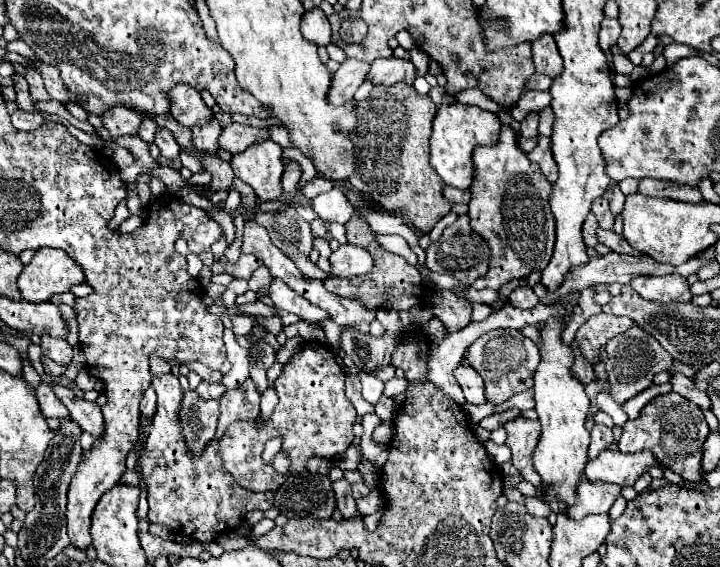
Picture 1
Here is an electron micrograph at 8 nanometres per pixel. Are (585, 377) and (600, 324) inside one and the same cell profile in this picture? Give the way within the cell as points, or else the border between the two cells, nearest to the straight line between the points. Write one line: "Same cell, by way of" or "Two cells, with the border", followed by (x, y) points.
Two cells, with the border (575, 340), (578, 341), (578, 343), (580, 344), (580, 349), (582, 350), (584, 357), (586, 357), (586, 359), (593, 366)

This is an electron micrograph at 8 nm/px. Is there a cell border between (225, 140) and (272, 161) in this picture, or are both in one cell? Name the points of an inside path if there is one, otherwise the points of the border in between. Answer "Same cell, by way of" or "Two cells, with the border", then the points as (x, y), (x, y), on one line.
Two cells, with the border (233, 156), (243, 153), (250, 145), (256, 144), (258, 141), (263, 141), (270, 138)

